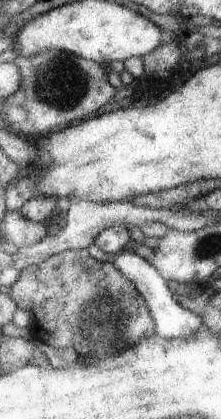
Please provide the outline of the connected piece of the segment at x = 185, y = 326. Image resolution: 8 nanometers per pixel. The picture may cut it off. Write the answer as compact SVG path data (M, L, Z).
M129 248L125 249L121 255L113 257L111 263L117 268L117 271L121 272L134 286L136 290L141 294L144 299L145 305L148 307L154 323L154 333L161 339L171 338L186 338L196 333L196 331L202 326L202 319L200 315L196 315L191 311L184 309L180 306L172 293L165 284L166 280L163 280L161 275L157 273L156 269L153 269L145 258L140 258Z

